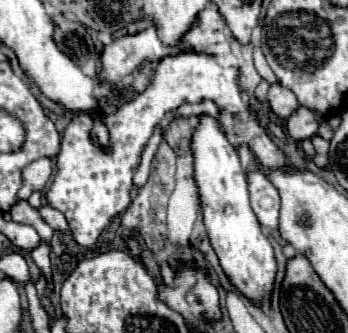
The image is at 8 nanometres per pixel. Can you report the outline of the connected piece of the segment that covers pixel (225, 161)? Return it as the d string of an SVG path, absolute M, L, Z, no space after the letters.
M210 115L198 117L198 125L192 133L190 149L194 157L194 181L198 185L198 197L200 197L206 233L220 259L220 265L226 271L228 279L246 297L250 297L254 303L262 303L262 299L272 293L276 261L274 261L274 249L268 237L262 233L260 223L250 207L246 173L242 173L238 151L226 139L226 133L220 127L218 119Z

